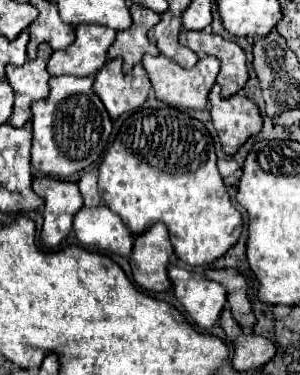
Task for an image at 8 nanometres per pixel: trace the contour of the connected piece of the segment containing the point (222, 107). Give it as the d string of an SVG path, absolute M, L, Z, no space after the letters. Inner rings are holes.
M219 84L213 86L209 94L213 126L221 138L223 152L233 156L249 136L261 130L261 114L257 104L251 98L233 94L231 98L221 98Z

